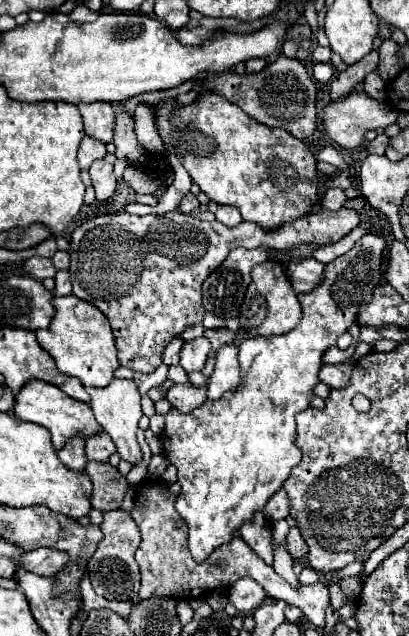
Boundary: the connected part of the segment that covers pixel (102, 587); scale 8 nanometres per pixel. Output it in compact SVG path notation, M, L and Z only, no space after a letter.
M118 508L118 510L104 512L104 522L100 528L104 532L104 538L88 562L88 576L90 576L94 592L106 600L118 600L118 602L138 600L140 570L134 560L134 552L140 546L140 532L138 532L136 522L132 520L130 512Z

